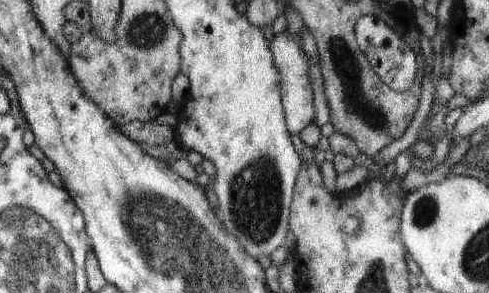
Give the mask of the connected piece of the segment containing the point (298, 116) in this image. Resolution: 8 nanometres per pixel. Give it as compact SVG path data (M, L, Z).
M289 31L275 35L270 43L275 69L279 75L279 89L285 114L287 129L291 135L301 133L307 125L314 121L314 100L309 77L309 59L301 47L301 41L293 37Z

